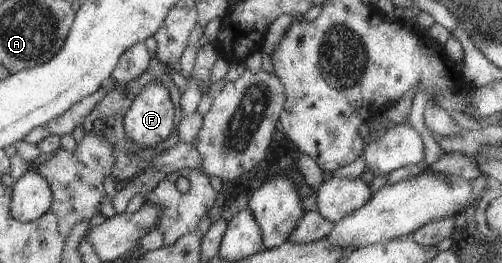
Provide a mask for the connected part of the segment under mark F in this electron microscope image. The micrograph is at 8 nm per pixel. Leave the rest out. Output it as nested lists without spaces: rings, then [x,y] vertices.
[[[156,77],[134,98],[124,127],[132,141],[154,147],[170,135],[175,117],[170,90]]]

